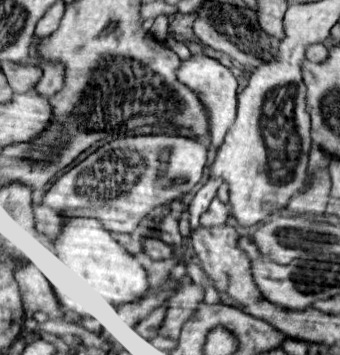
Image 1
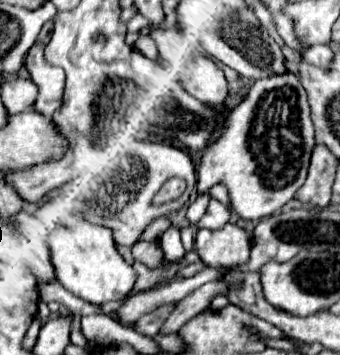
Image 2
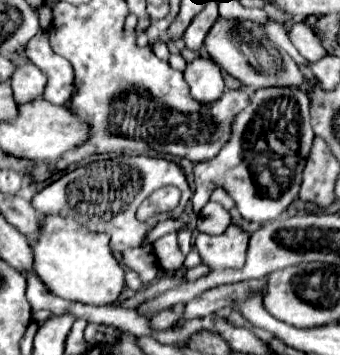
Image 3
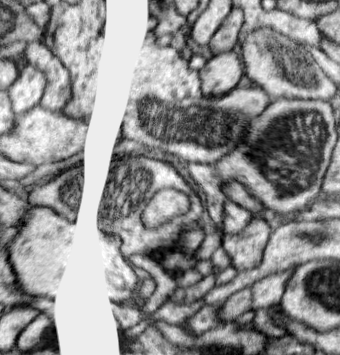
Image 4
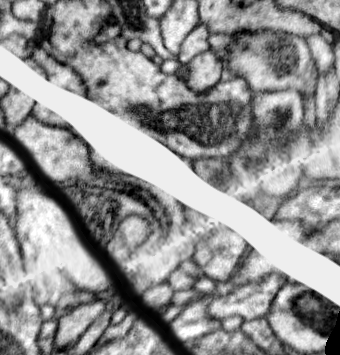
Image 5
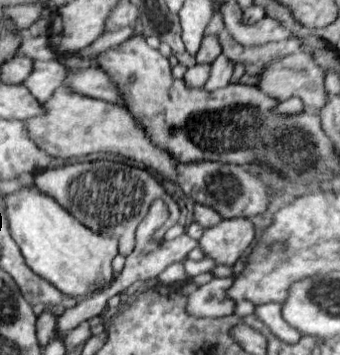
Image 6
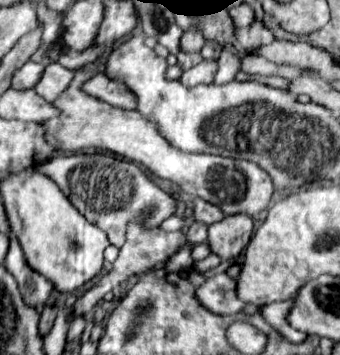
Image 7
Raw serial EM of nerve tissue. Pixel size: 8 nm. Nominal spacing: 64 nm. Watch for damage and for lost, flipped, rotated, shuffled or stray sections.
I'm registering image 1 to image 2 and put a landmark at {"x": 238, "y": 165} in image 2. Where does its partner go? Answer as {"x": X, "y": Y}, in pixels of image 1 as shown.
{"x": 247, "y": 162}

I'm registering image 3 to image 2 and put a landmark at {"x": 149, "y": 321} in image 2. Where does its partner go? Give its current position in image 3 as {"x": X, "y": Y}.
{"x": 151, "y": 324}

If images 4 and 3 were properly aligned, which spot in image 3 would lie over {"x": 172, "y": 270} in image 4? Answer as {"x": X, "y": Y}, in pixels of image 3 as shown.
{"x": 152, "y": 265}

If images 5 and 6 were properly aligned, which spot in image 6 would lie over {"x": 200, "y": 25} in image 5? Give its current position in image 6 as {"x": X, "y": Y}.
{"x": 214, "y": 25}

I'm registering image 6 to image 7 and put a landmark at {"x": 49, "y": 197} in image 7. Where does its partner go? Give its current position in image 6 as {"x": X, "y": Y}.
{"x": 50, "y": 207}

